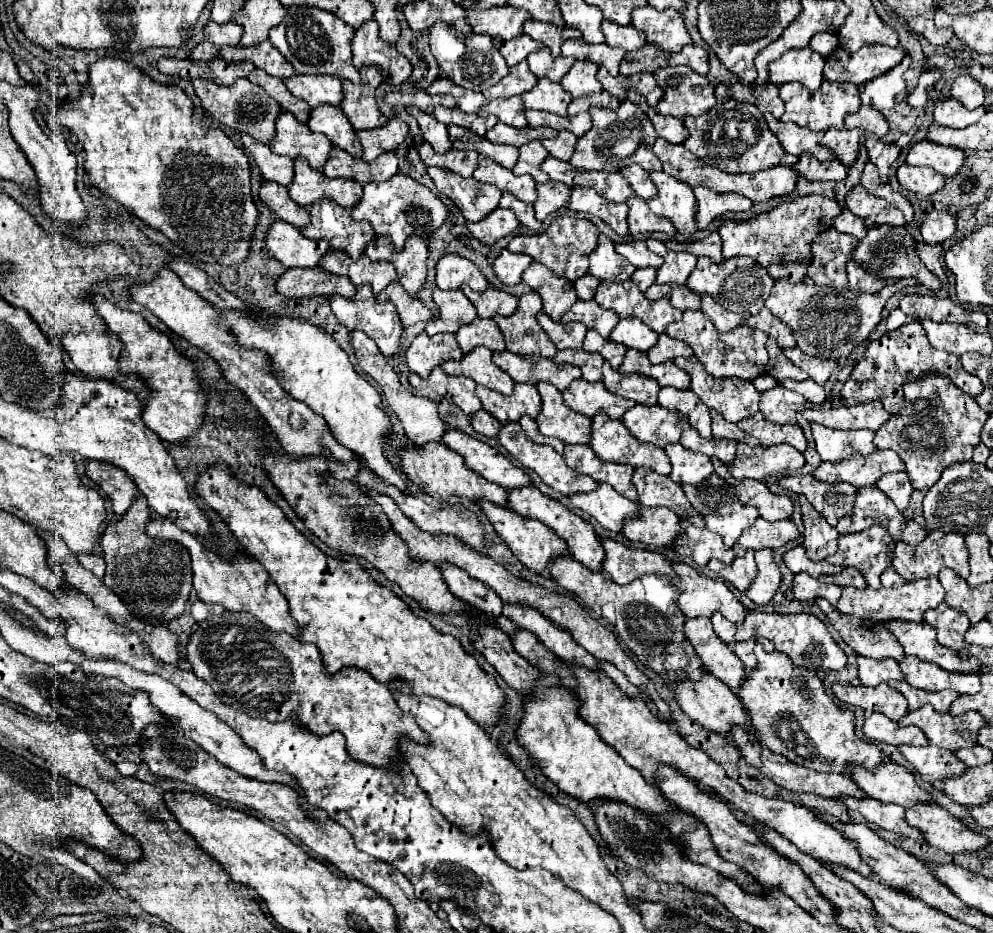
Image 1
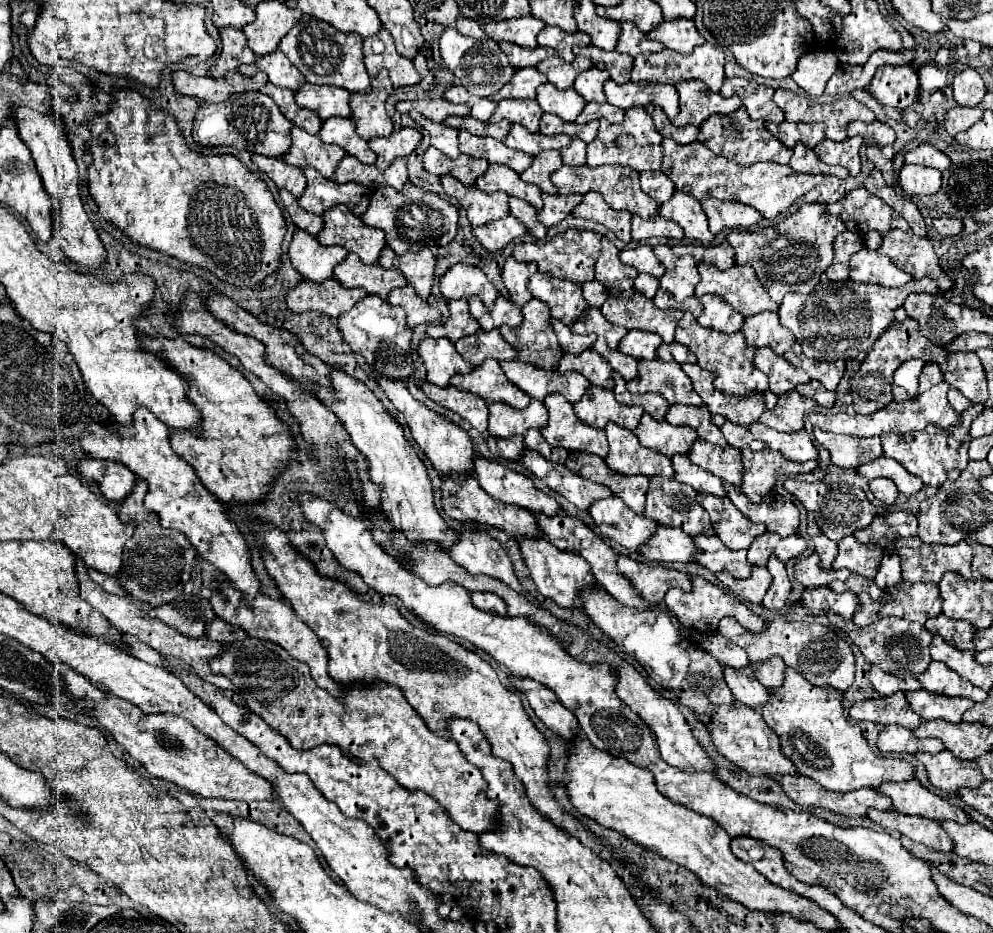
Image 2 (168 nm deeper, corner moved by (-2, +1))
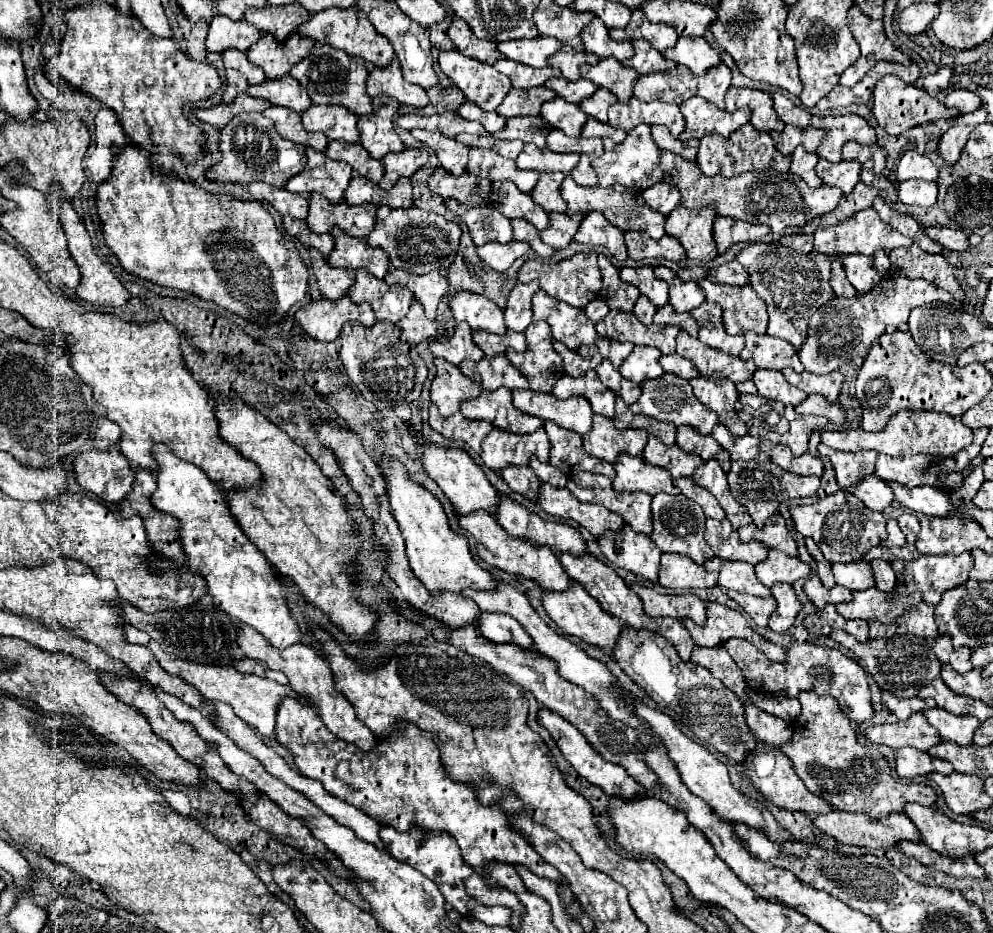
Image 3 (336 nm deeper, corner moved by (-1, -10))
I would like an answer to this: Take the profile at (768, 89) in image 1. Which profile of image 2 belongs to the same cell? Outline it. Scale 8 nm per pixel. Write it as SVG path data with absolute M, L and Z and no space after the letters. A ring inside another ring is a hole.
M726 78L720 94L729 98L731 92L740 97L750 118L762 118L764 122L784 122L784 112L772 102L772 88L743 78Z

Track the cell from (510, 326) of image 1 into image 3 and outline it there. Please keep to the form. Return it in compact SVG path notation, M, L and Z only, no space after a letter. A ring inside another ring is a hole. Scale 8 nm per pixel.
M531 323L525 331L525 337L525 351L505 351L505 355L527 377L529 389L549 393L561 375L565 375L561 357L553 349L553 335L549 325Z

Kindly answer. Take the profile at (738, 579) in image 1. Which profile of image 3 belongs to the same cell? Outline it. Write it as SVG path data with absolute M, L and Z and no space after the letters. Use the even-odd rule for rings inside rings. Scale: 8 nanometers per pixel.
M727 591L727 595L753 619L755 625L759 627L767 627L767 619L769 615L775 611L777 603L773 597L753 597L753 595L745 595L745 593L737 593L737 591Z

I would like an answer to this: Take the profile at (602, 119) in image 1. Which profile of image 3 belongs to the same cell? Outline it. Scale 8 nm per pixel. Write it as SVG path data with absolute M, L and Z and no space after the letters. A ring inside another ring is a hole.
M637 125L633 131L627 133L623 143L613 143L609 137L603 139L605 153L591 163L593 171L597 173L599 185L601 187L611 187L611 185L623 185L631 189L647 189L653 183L663 181L663 171L659 167L659 147L655 145L651 137L649 125Z

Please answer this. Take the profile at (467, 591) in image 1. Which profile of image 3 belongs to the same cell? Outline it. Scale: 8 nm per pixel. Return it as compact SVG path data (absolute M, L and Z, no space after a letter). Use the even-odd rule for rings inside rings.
M479 613L479 631L483 637L495 643L517 643L525 649L533 643L525 629L515 619L509 619L509 615Z

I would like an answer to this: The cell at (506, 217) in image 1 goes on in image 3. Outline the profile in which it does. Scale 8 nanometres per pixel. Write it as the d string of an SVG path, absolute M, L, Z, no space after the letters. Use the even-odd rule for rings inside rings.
M511 241L511 243L485 243L477 247L477 255L495 271L505 271L517 257L523 257L529 251L529 243L525 241Z

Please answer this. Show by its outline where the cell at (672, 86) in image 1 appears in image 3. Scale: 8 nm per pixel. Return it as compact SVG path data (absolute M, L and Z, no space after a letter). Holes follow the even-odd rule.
M697 97L681 103L679 109L685 115L685 131L679 135L679 139L683 141L693 137L701 139L705 135L727 137L731 131L739 129L749 121L749 109L737 109L735 113L727 113Z

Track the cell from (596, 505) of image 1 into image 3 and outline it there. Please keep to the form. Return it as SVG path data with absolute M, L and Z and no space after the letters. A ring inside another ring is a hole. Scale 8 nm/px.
M623 525L621 531L605 531L605 535L597 539L597 543L601 547L601 553L615 567L643 575L653 583L657 581L661 551L653 547L653 539L649 539L649 535L641 535Z

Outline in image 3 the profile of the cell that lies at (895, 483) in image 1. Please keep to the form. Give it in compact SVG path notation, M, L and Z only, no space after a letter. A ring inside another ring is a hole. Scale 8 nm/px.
M869 475L861 483L849 489L855 497L859 497L871 511L885 511L893 503L893 491L891 487L877 479L875 475Z

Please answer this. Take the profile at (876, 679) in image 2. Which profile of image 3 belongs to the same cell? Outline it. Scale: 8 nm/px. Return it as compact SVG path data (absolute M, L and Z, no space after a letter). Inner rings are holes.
M881 691L881 701L883 705L897 717L897 719L907 719L913 711L923 711L925 707L935 707L933 699L919 699L919 697L913 697L913 699L897 699L895 695L887 693L887 691Z

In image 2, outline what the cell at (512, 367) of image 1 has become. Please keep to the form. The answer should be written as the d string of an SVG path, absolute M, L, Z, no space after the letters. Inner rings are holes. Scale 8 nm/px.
M510 360L500 366L506 378L534 400L544 400L548 394L562 394L570 404L576 404L590 388L590 382L580 372L542 372L520 360Z

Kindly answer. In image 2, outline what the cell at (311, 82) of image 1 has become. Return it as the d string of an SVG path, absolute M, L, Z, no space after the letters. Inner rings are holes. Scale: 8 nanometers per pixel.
M306 84L302 90L296 92L296 104L316 112L322 120L332 116L350 118L350 92L334 86L312 86Z

